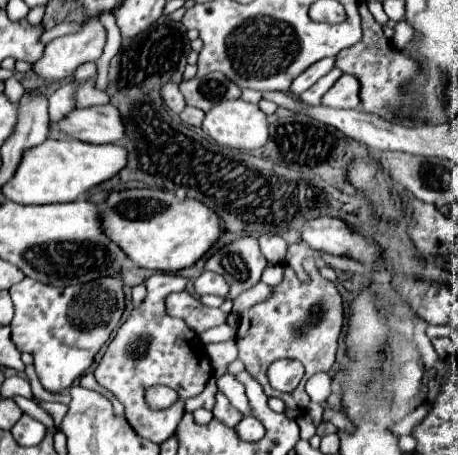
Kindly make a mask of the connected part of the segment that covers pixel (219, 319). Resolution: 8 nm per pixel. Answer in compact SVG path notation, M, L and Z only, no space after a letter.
M188 291L168 295L166 309L168 309L168 315L184 319L188 323L188 327L192 327L192 331L196 331L196 333L202 333L202 331L222 325L226 321L224 311L202 305L200 299Z

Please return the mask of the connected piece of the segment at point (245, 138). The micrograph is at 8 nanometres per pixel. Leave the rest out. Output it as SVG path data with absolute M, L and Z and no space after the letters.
M234 99L228 103L216 103L204 121L204 133L208 133L218 145L252 151L260 149L268 141L268 121L258 105Z

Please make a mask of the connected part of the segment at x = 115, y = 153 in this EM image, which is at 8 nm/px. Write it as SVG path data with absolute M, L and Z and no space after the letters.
M46 139L40 147L34 147L24 155L16 179L4 185L4 195L10 201L36 205L36 203L68 203L76 201L88 189L112 179L128 163L128 151L122 145L92 145L78 139L50 141Z

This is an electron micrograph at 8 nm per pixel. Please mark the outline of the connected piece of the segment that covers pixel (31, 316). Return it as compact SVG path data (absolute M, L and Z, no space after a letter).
M24 277L20 283L10 287L10 297L14 301L14 319L10 323L10 339L18 347L18 351L30 351L34 355L34 367L42 387L48 393L60 393L68 389L84 371L92 365L94 355L102 345L108 343L112 331L120 325L120 317L124 313L124 291L120 279L96 279L84 285L68 285L68 287L52 287L40 283L36 279Z

